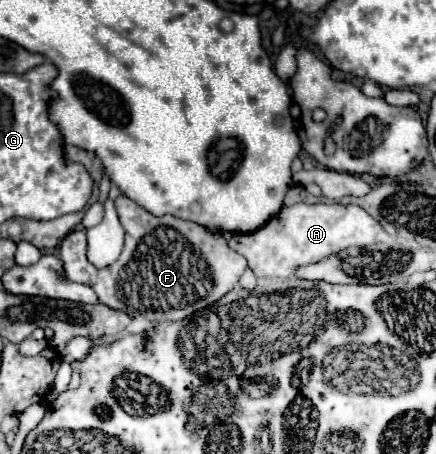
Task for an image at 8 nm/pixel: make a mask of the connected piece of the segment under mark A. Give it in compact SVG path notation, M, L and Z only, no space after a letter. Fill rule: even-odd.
M293 204L281 208L279 216L273 216L255 232L231 234L229 246L247 258L255 276L289 278L303 264L319 262L349 246L361 248L373 244L381 230L381 224L357 204Z

